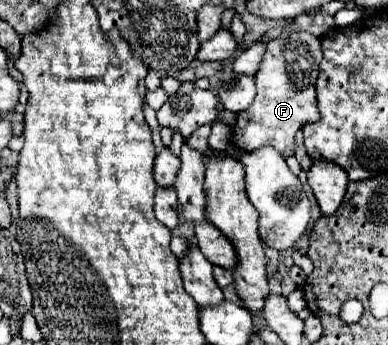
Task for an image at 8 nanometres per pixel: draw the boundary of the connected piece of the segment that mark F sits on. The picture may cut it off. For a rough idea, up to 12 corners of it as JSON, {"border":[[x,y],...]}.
{"border":[[283,30],[267,42],[257,96],[231,140],[295,154],[319,120],[321,38]]}

